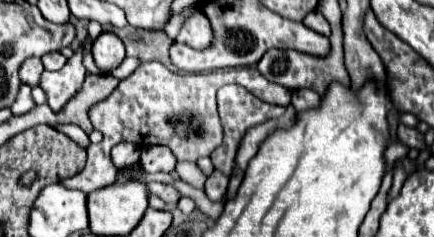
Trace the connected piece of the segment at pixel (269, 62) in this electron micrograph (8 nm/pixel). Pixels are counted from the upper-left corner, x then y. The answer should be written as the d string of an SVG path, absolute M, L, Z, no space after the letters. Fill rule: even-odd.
M332 21L332 51L326 57L312 57L312 55L304 55L300 51L288 51L288 49L270 49L264 53L264 57L258 63L258 71L268 79L274 81L282 87L286 87L288 91L298 91L298 89L312 89L316 91L320 97L326 95L330 83L338 81L344 87L350 87L350 77L344 69L344 57L342 57L342 29L340 29L340 21Z

